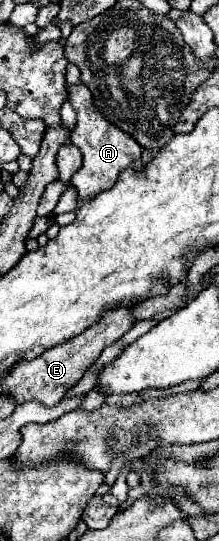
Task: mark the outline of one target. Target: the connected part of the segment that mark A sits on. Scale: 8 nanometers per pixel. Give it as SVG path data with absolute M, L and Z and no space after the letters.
M67 84L67 96L69 96L69 102L71 102L73 110L77 112L77 126L71 134L71 142L83 154L83 166L73 174L71 184L77 188L77 194L79 194L81 200L89 200L89 198L97 196L99 192L109 190L113 186L113 182L117 182L119 174L125 168L135 168L135 170L143 168L141 146L129 134L125 134L121 128L111 124L95 108L93 96L87 90L85 84Z

